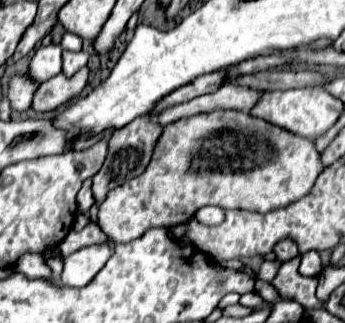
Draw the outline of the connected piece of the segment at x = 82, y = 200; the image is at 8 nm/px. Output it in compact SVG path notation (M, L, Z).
M88 179L82 189L78 191L78 211L80 213L88 213L88 209L94 205L94 195L92 195L92 181Z

